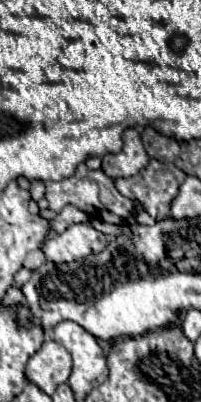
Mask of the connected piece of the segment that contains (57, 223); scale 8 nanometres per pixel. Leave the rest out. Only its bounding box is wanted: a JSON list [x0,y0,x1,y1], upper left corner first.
[51,206,89,234]

